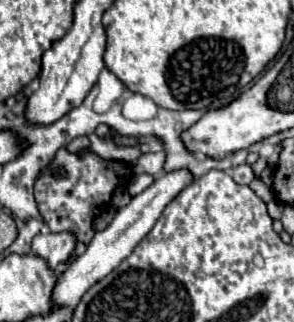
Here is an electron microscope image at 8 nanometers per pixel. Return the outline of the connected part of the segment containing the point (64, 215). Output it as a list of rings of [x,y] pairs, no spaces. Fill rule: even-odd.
[[[61,147],[51,165],[35,181],[35,203],[51,231],[71,231],[77,235],[77,241],[87,245],[95,233],[95,217],[111,205],[111,197],[119,187],[127,187],[129,177],[131,167],[125,161],[107,161],[91,149],[85,149],[83,153],[69,153],[65,147]],[[61,169],[65,175],[55,175]]]

